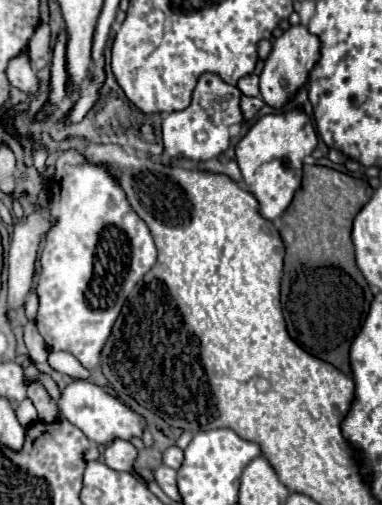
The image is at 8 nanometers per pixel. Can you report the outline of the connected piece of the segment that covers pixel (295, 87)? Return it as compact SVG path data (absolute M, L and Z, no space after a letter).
M304 24L290 26L282 36L272 42L272 52L266 60L266 68L260 74L260 94L272 108L282 108L290 96L294 98L300 88L308 86L308 72L312 64L320 60L320 40L308 32Z

